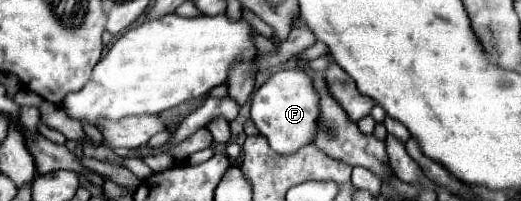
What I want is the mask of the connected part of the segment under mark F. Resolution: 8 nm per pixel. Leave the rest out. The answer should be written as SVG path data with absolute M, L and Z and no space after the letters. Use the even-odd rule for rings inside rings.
M295 68L295 70L279 70L271 74L271 78L253 92L251 98L251 120L259 128L259 132L269 140L269 146L277 154L293 154L305 144L311 144L317 132L319 118L319 96L313 88L311 78Z

